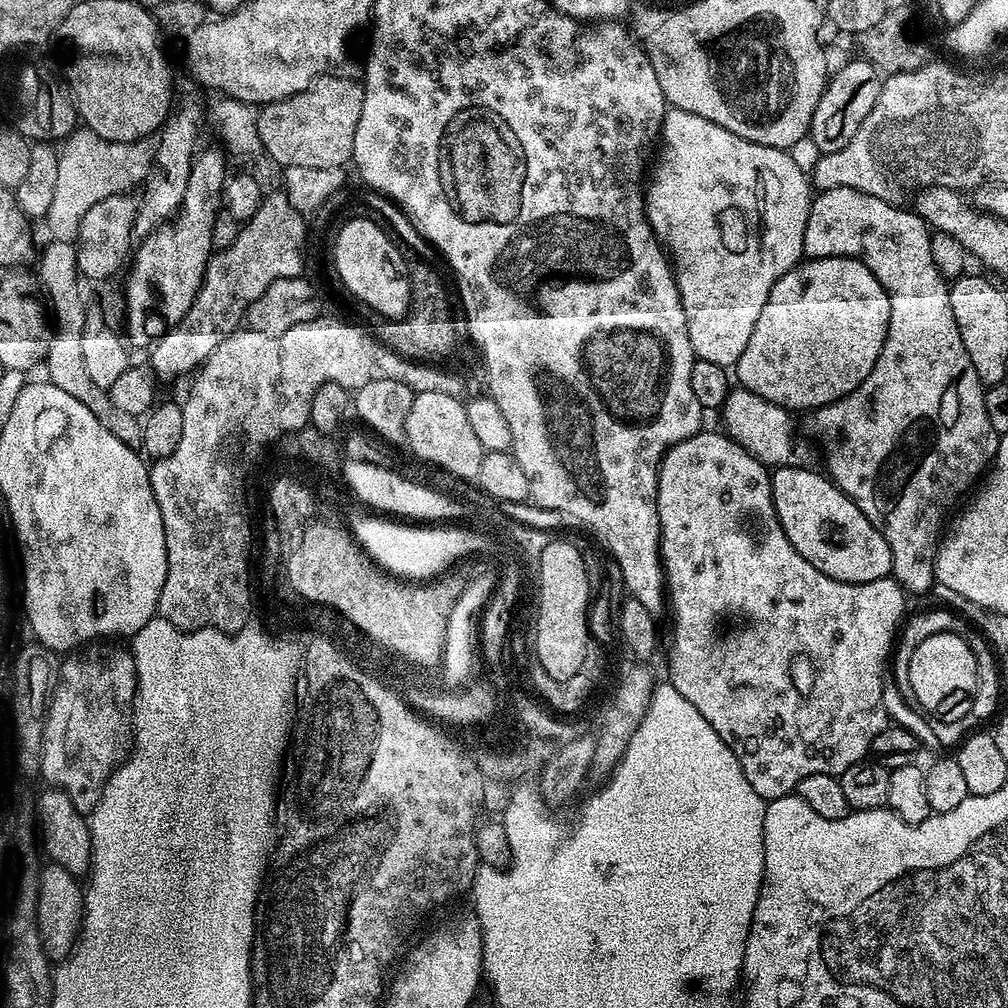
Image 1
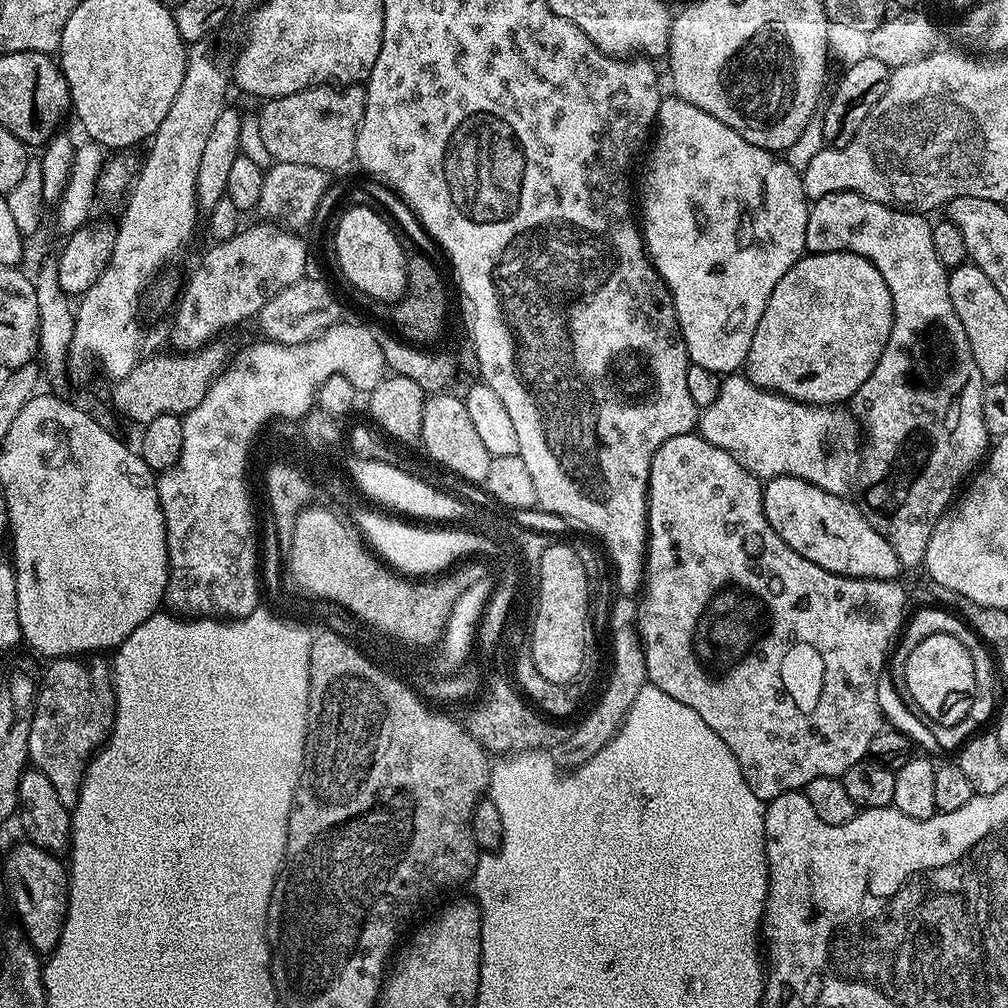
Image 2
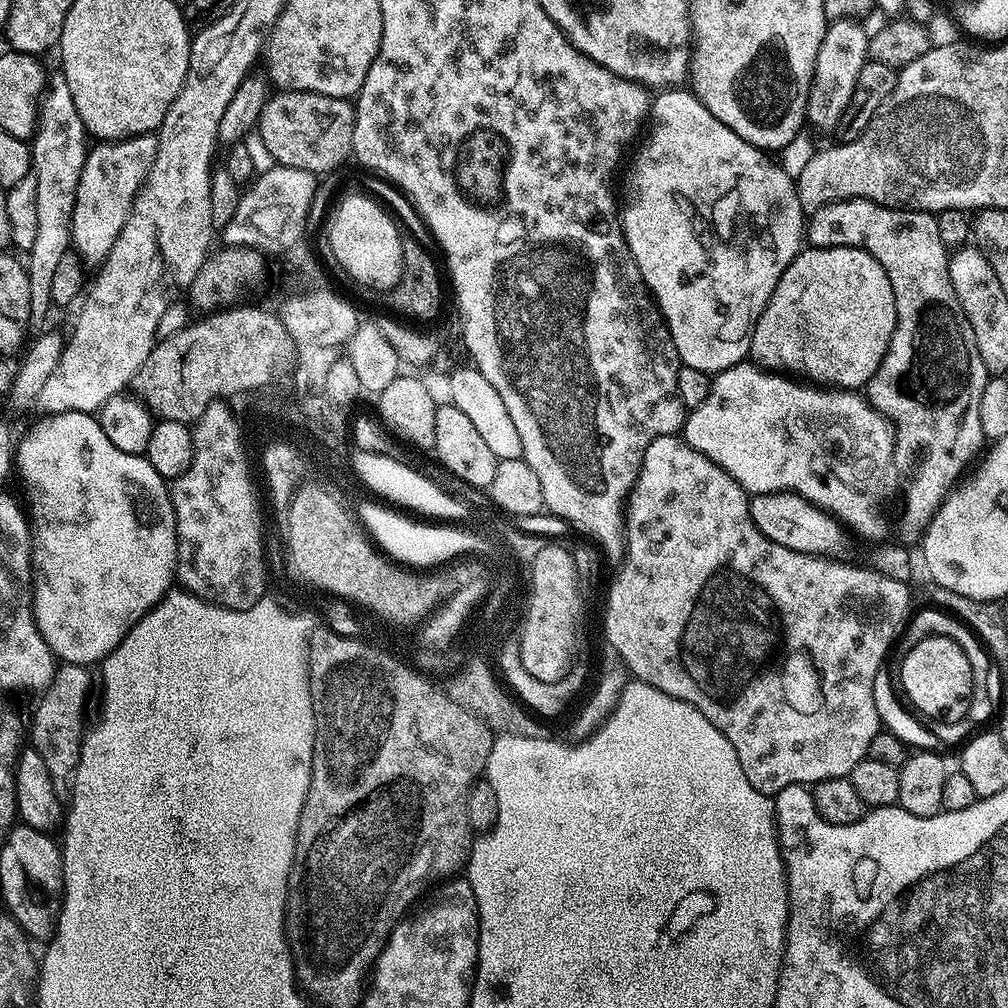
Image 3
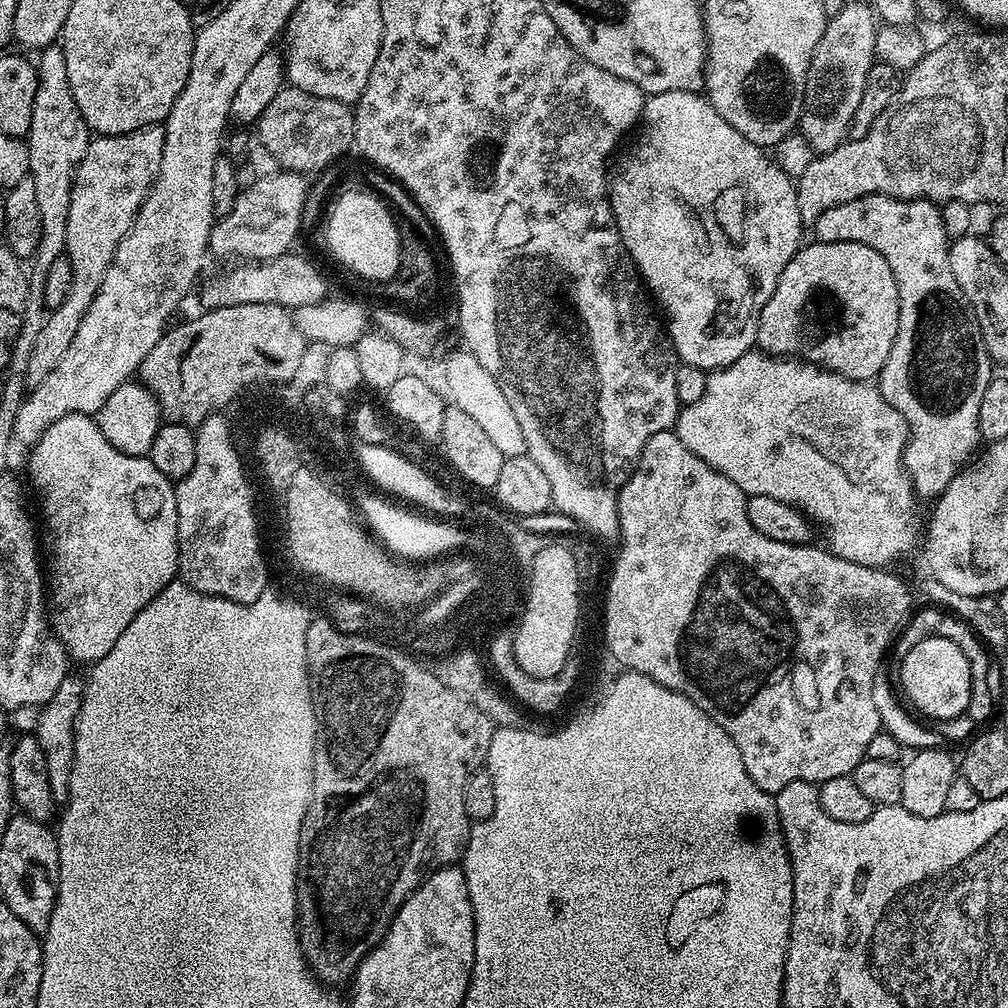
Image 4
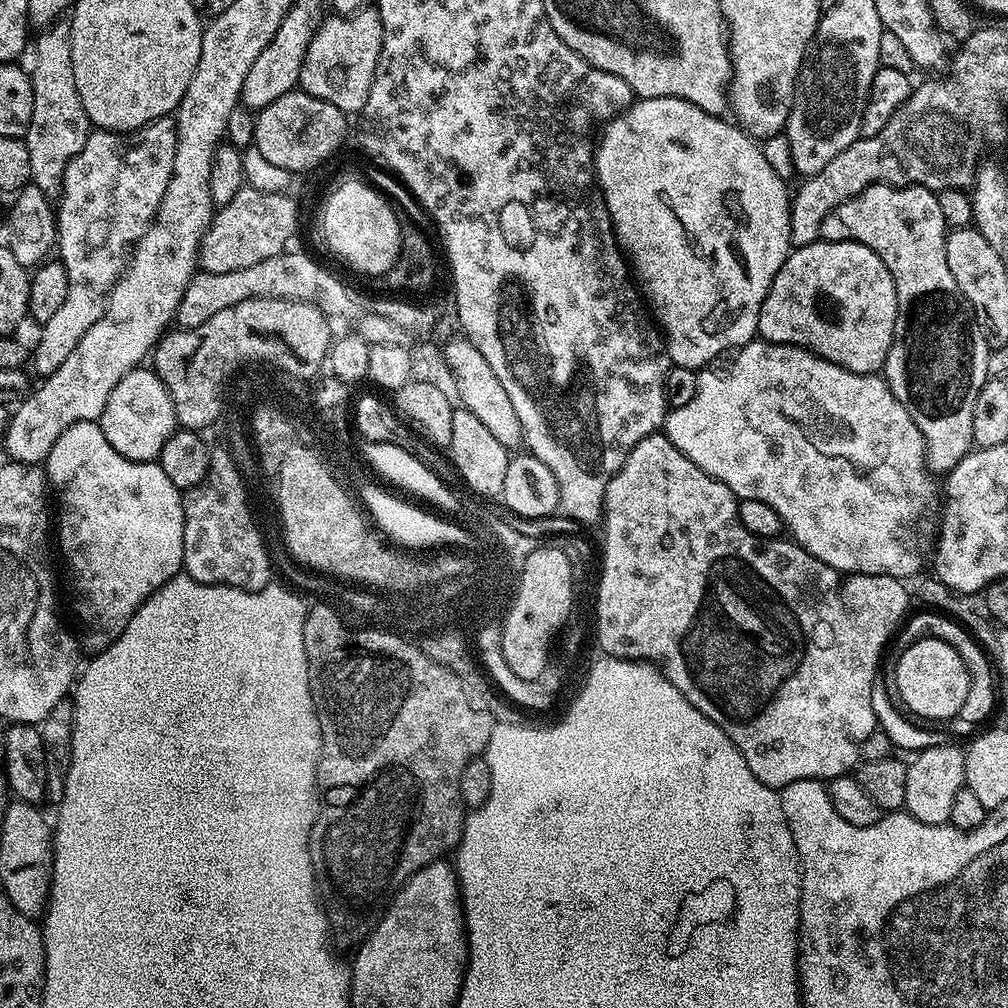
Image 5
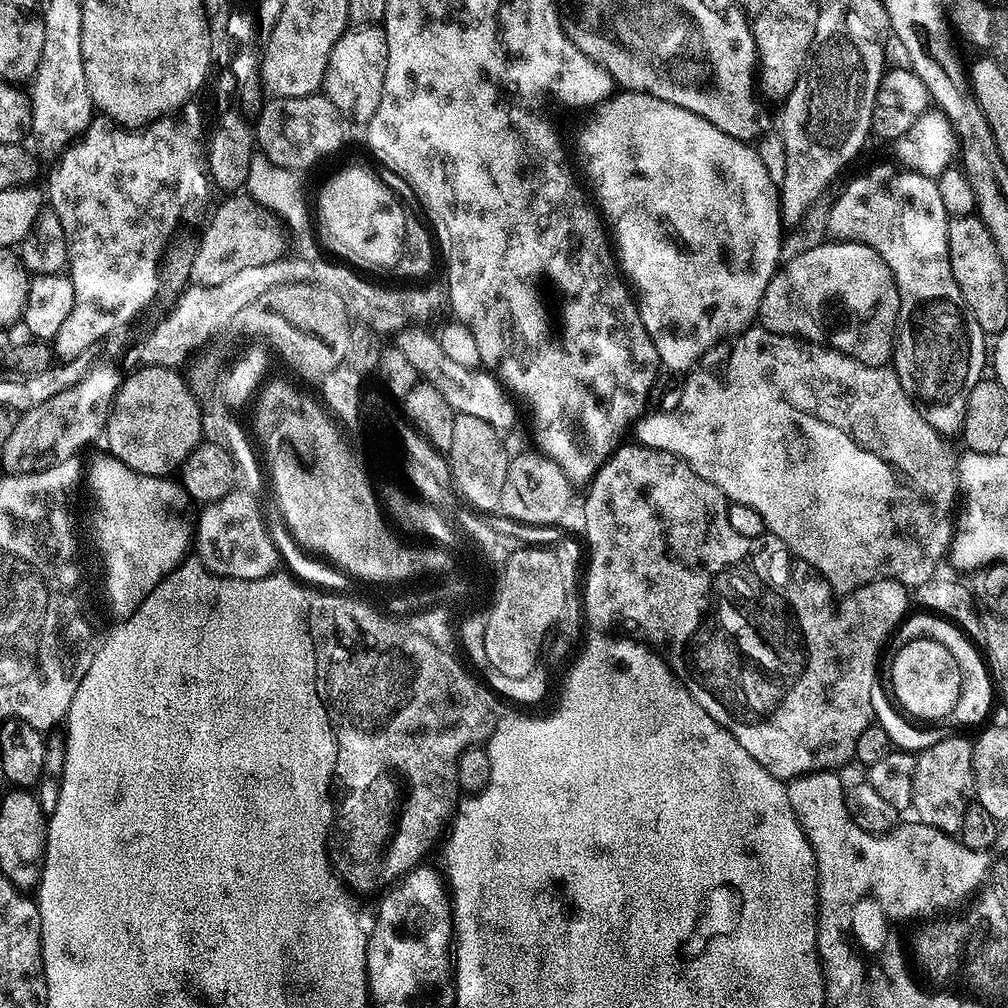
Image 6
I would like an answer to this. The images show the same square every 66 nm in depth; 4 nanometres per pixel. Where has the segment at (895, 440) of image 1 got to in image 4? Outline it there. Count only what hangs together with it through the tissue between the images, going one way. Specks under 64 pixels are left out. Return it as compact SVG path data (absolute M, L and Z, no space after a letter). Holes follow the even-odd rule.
M863 196L826 210L816 219L814 231L815 239L822 244L858 242L862 246L870 246L870 250L878 250L878 254L890 262L890 270L894 270L894 282L898 286L900 299L898 334L894 338L890 358L886 358L886 366L882 366L880 371L878 389L880 397L894 410L898 410L908 427L908 443L904 446L904 471L912 481L912 489L921 501L935 501L946 490L946 486L950 486L961 468L973 459L977 451L976 444L981 443L978 406L989 380L994 376L993 361L989 360L984 347L977 347L974 343L974 321L966 311L960 287L954 278L954 270L950 270L950 238L942 226L940 209L930 200Z

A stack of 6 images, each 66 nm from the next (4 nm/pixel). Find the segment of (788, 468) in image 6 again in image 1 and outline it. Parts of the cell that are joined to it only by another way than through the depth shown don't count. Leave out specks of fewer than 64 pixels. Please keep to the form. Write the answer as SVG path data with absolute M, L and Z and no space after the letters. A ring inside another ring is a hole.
M736 386L729 391L722 415L723 431L764 465L788 466L793 463L792 455L796 452L796 444L792 441L793 413L789 409L779 408L774 402L766 402L766 398L758 398L758 394Z

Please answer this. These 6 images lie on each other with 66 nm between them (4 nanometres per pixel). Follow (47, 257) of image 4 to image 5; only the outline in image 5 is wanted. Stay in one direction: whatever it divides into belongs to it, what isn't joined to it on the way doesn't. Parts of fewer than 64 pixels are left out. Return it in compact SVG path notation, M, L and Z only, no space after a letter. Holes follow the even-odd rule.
M59 20L55 23L49 25L47 28L43 29L38 35L40 35L37 40L35 37L32 51L34 50L34 58L32 60L32 68L30 67L30 75L32 77L32 89L34 90L34 113L31 115L30 126L27 128L27 134L24 137L27 150L29 151L30 159L30 170L31 170L31 183L38 186L42 192L49 198L57 197L60 193L61 180L64 177L64 172L66 166L71 162L74 157L76 157L82 150L82 146L88 141L91 124L88 122L88 115L85 112L85 107L82 106L81 99L78 97L78 90L74 81L74 66L71 61L71 51L70 51L70 30L69 24L66 20Z

